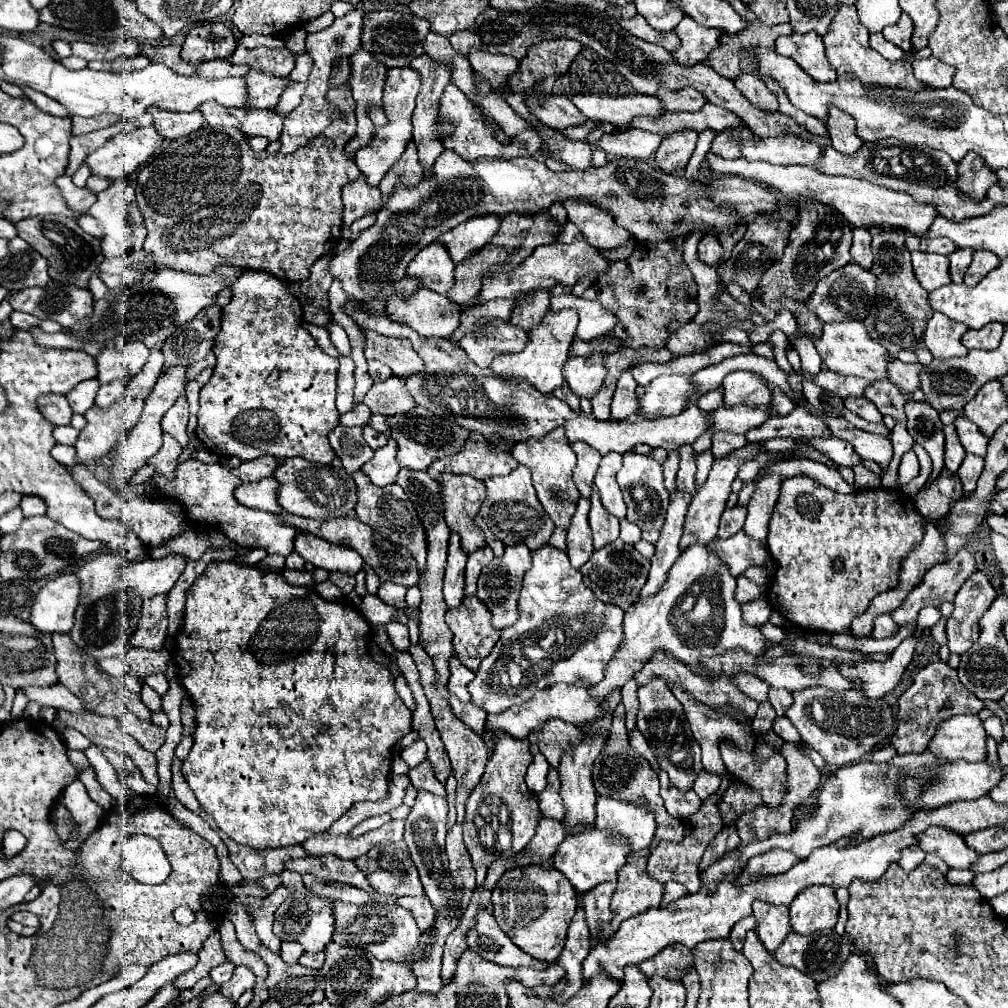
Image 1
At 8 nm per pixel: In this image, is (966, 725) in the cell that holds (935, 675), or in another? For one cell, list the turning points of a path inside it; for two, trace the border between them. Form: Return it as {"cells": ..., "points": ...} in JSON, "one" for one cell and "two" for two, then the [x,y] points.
{"cells":"two","points":[[928,749],[929,742],[933,739],[941,722],[958,715],[977,715]]}

